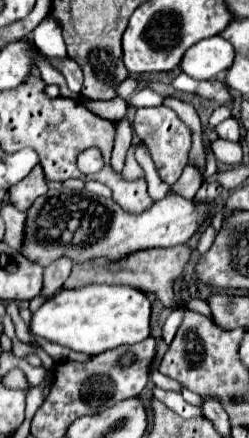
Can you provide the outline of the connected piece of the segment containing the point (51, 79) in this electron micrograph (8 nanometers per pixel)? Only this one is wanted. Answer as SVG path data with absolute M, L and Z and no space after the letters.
M39 62L39 72L41 72L41 78L45 80L45 84L55 84L55 86L59 86L59 90L61 90L61 96L79 101L81 100L80 95L76 95L67 90L63 76L61 76L61 74L59 74L55 68L51 68L47 62Z

